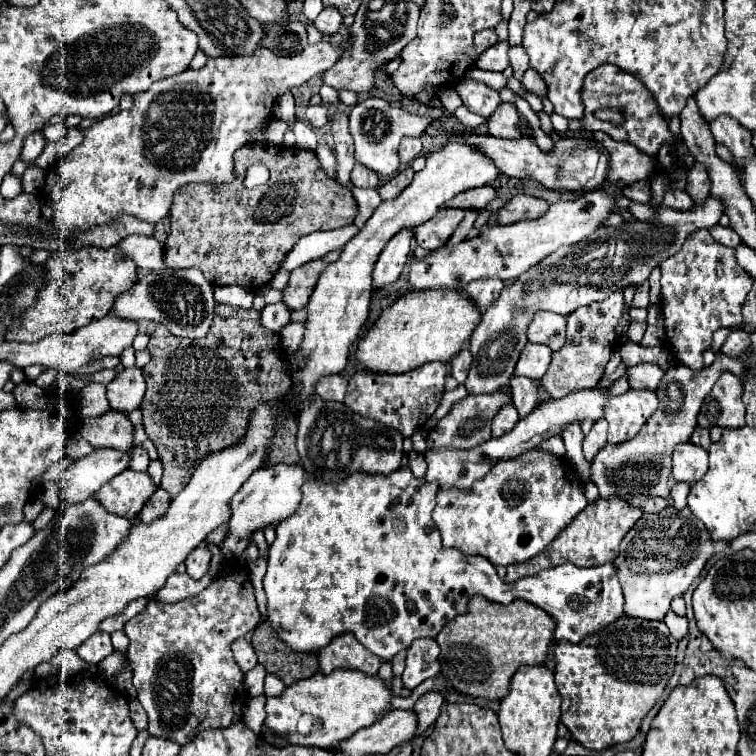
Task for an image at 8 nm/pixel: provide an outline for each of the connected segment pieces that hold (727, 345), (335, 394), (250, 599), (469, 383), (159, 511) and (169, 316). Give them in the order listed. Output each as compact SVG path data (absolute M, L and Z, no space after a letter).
M732 329L720 351L734 357L738 355L738 351L742 351L742 347L746 347L746 339L748 339L748 333L744 329Z
M330 375L320 379L316 385L316 395L324 401L342 401L346 397L348 381L342 375Z
M228 567L224 579L214 579L202 593L178 601L160 603L150 599L146 609L132 617L124 631L130 639L128 659L134 669L134 687L138 689L138 701L148 713L150 735L170 737L184 745L188 739L208 727L226 727L242 719L242 709L248 701L248 693L242 685L244 673L236 665L230 645L234 639L254 631L260 623L260 609L254 595L254 585L246 567Z
M708 197L704 205L694 205L690 211L660 207L652 221L626 219L622 227L604 227L598 235L594 235L594 239L580 243L578 247L562 247L560 251L554 251L554 255L548 255L530 267L526 275L520 275L514 283L502 289L500 297L488 307L478 327L472 331L468 345L472 353L472 367L464 383L468 393L494 393L508 385L518 355L528 343L526 323L530 323L530 315L534 311L568 315L580 305L606 299L618 287L628 287L632 283L640 285L664 257L674 255L674 251L682 247L690 233L710 229L720 221L720 217L722 205L714 197Z
M158 489L154 493L154 497L150 497L150 503L146 503L146 507L140 511L140 521L142 523L154 523L158 519L162 519L170 507L170 501L172 497L164 491L164 489Z
M162 267L138 279L126 293L122 293L112 307L112 313L118 319L128 321L154 321L164 325L176 337L198 339L206 335L214 317L214 285L204 279L198 269L180 269L174 271L170 267Z

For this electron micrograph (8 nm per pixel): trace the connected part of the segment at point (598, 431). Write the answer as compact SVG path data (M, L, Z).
M598 419L590 433L584 437L584 457L588 461L594 459L594 455L606 445L606 435L608 435L608 423L604 419Z

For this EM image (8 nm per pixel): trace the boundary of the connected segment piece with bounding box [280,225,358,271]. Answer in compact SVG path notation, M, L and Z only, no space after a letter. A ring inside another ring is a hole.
M348 225L348 227L342 227L342 229L332 229L332 231L316 231L316 233L310 233L306 237L302 237L294 245L294 249L282 261L280 269L294 271L296 267L300 267L300 265L304 265L308 261L320 259L328 251L344 247L356 233L358 233L358 227L356 225Z

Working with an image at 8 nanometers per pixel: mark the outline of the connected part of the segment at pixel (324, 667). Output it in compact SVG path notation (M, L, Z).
M342 633L320 651L318 665L320 665L320 671L326 675L336 669L354 669L366 675L376 675L378 667L382 665L382 659L366 651L366 647L362 647L354 639L354 635Z

